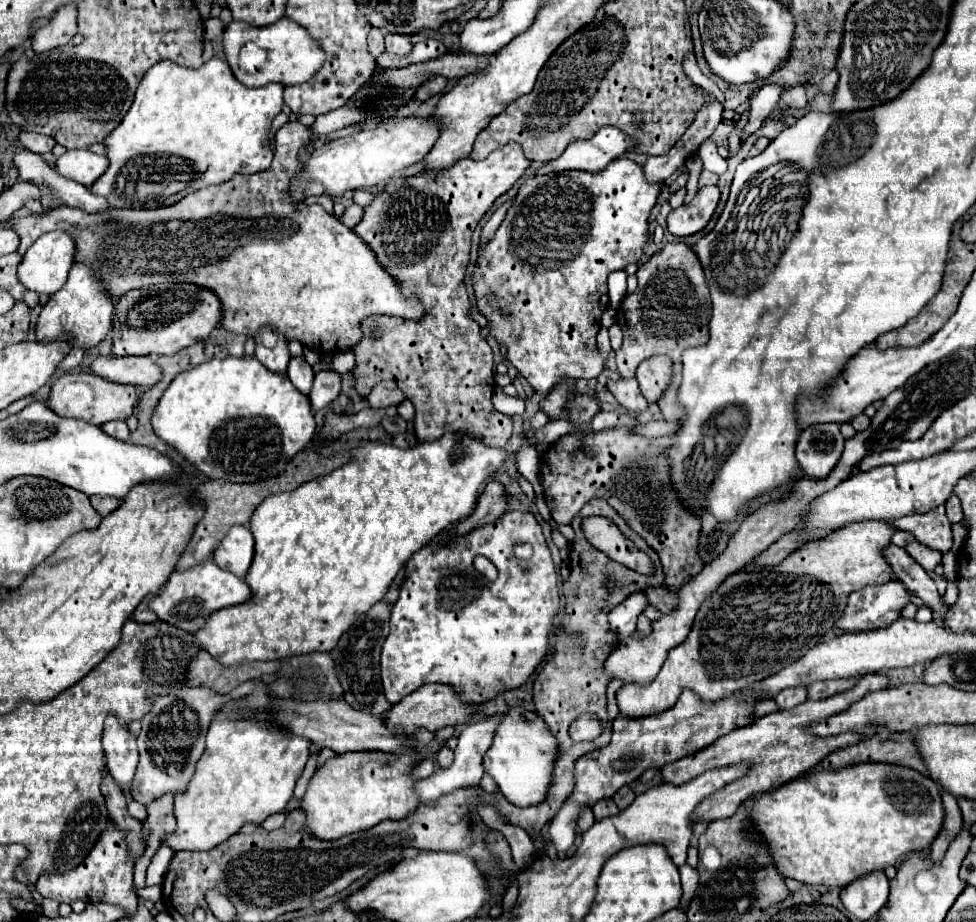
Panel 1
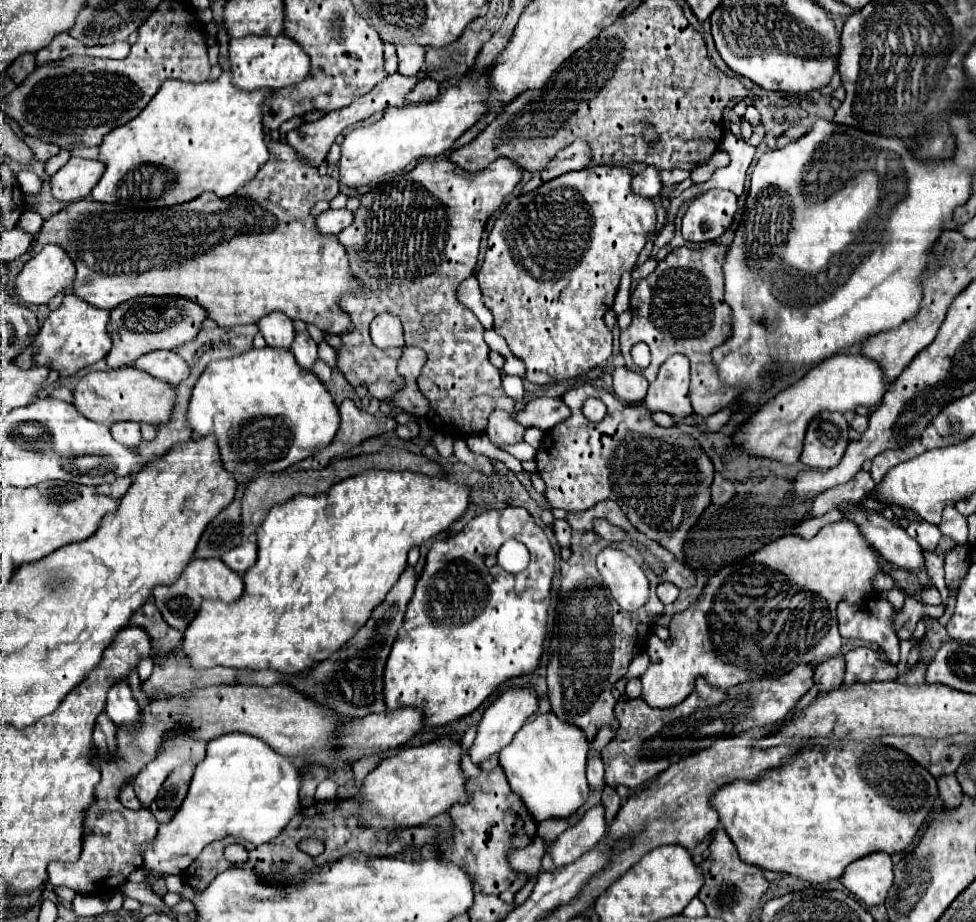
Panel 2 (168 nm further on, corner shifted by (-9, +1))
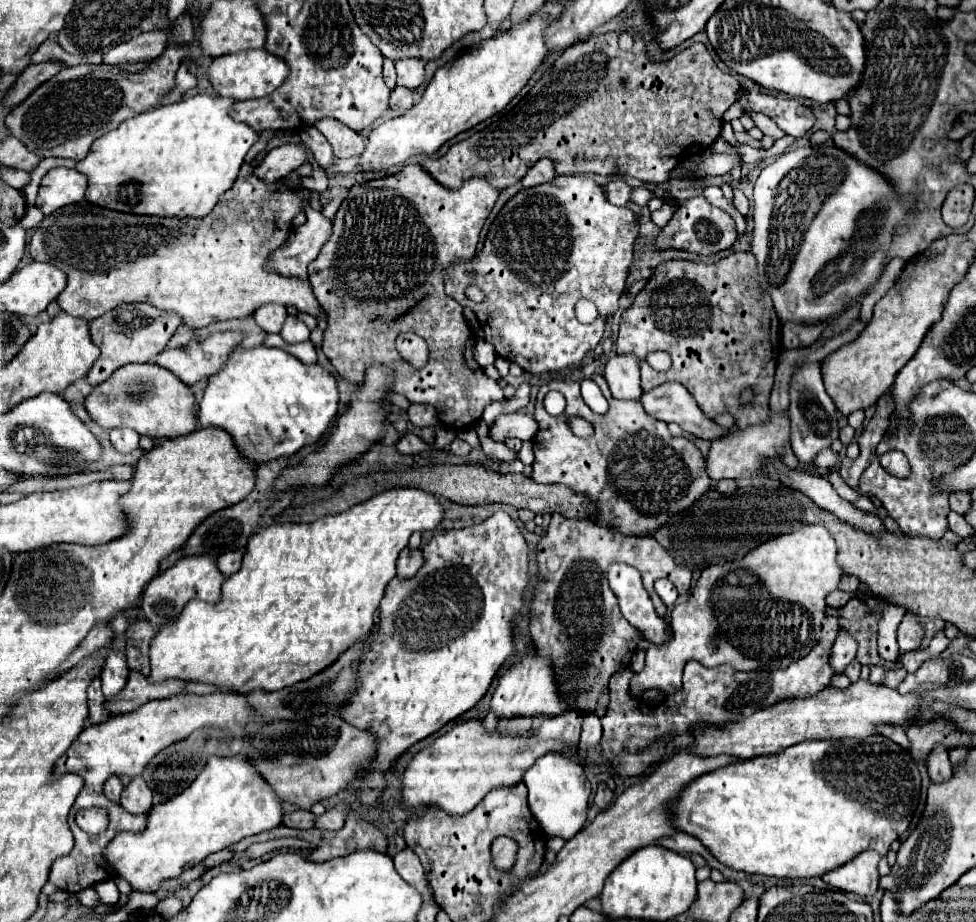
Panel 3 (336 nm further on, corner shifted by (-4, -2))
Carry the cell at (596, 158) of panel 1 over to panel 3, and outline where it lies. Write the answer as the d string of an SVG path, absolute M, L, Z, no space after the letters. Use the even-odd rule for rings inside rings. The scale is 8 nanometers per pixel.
M538 160L538 162L528 170L528 174L524 176L522 184L524 184L526 188L528 188L528 186L536 186L536 184L550 182L554 176L556 176L556 172L554 172L552 160ZM530 178L532 178L532 180L530 180Z

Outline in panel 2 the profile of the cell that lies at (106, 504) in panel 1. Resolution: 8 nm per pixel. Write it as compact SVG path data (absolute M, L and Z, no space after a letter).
M117 479L115 483L97 487L97 491L107 495L107 497L111 497L111 499L121 499L125 495L125 491L129 489L129 485L131 485L131 479Z

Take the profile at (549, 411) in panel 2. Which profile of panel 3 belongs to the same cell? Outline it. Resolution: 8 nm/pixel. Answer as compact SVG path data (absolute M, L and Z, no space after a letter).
M522 412L498 416L490 424L490 432L488 432L488 436L492 440L496 440L496 442L502 442L506 438L532 440L534 434L536 434L536 420L534 420L534 416L528 416L528 414L522 414Z

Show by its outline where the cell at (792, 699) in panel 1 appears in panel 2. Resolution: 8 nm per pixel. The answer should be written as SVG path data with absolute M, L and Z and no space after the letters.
M833 657L815 667L813 683L817 685L819 693L827 693L831 689L841 687L841 677L845 673L845 661L843 657Z

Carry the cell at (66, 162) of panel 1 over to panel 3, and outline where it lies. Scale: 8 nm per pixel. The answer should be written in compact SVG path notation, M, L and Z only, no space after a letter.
M54 168L42 178L36 208L40 208L44 214L52 214L62 206L76 204L84 198L86 184L88 180L84 174L68 168Z

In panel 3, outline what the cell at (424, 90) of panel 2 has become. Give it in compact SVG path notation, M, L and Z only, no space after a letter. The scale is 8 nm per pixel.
M396 86L390 94L390 108L396 112L404 112L414 106L414 92L408 92L406 88Z

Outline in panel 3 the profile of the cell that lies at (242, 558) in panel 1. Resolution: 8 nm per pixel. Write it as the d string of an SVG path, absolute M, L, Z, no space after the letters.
M234 550L234 552L224 552L224 554L220 554L218 556L218 570L228 578L228 576L232 576L234 572L238 572L240 570L240 566L242 566L242 556L244 556L244 552L242 550Z

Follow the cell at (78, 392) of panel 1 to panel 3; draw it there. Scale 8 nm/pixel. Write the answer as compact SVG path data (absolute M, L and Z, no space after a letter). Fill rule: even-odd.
M126 364L118 368L106 382L94 386L92 394L84 402L90 418L98 422L102 428L132 428L140 436L150 436L150 438L180 438L186 434L192 434L198 428L196 420L196 400L188 384L184 384L178 376L174 376L170 370L158 366L158 364ZM148 384L148 390L142 392L142 386Z

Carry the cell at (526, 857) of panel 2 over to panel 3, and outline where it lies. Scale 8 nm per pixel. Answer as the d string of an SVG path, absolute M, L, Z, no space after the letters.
M496 838L492 842L492 858L494 858L494 866L498 870L510 870L516 862L516 852L518 852L518 844L512 838Z

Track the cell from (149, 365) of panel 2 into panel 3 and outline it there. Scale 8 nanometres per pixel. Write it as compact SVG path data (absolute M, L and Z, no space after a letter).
M216 332L202 342L190 342L184 348L166 348L154 362L168 368L184 384L192 386L202 378L210 378L224 368L228 356L240 346L242 332Z

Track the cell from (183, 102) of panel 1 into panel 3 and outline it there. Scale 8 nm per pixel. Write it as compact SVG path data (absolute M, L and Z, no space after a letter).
M194 96L162 108L152 108L126 120L120 128L96 140L76 170L86 174L86 200L110 210L162 218L204 218L216 200L234 184L246 152L258 140L258 134L242 122L234 122L228 112L234 102L216 96Z

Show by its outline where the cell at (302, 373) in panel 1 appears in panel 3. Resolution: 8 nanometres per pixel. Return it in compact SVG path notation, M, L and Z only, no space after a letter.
M288 314L288 318L284 320L284 326L282 326L280 334L282 334L282 338L284 338L288 344L296 344L296 342L308 340L310 330L308 330L308 326L306 326L302 320L298 320L296 316L290 316L290 314Z

